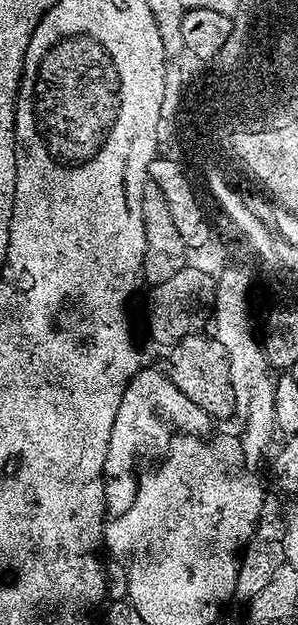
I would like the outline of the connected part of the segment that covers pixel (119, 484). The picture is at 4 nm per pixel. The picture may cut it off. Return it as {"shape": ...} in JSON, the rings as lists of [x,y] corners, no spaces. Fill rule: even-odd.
{"shape":[[[139,368],[138,374],[128,383],[120,409],[116,411],[116,423],[112,423],[112,439],[108,439],[108,459],[104,459],[106,486],[106,512],[111,518],[126,513],[134,505],[138,494],[138,464],[145,457],[165,458],[170,452],[172,436],[170,425],[187,437],[206,435],[212,425],[212,418],[188,395],[181,393],[172,384],[165,372],[156,369]]]}

